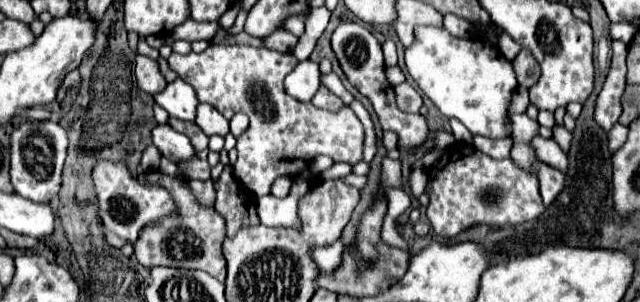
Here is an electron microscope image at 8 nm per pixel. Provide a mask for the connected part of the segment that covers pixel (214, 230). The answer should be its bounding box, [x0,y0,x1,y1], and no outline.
[135,171,227,281]

